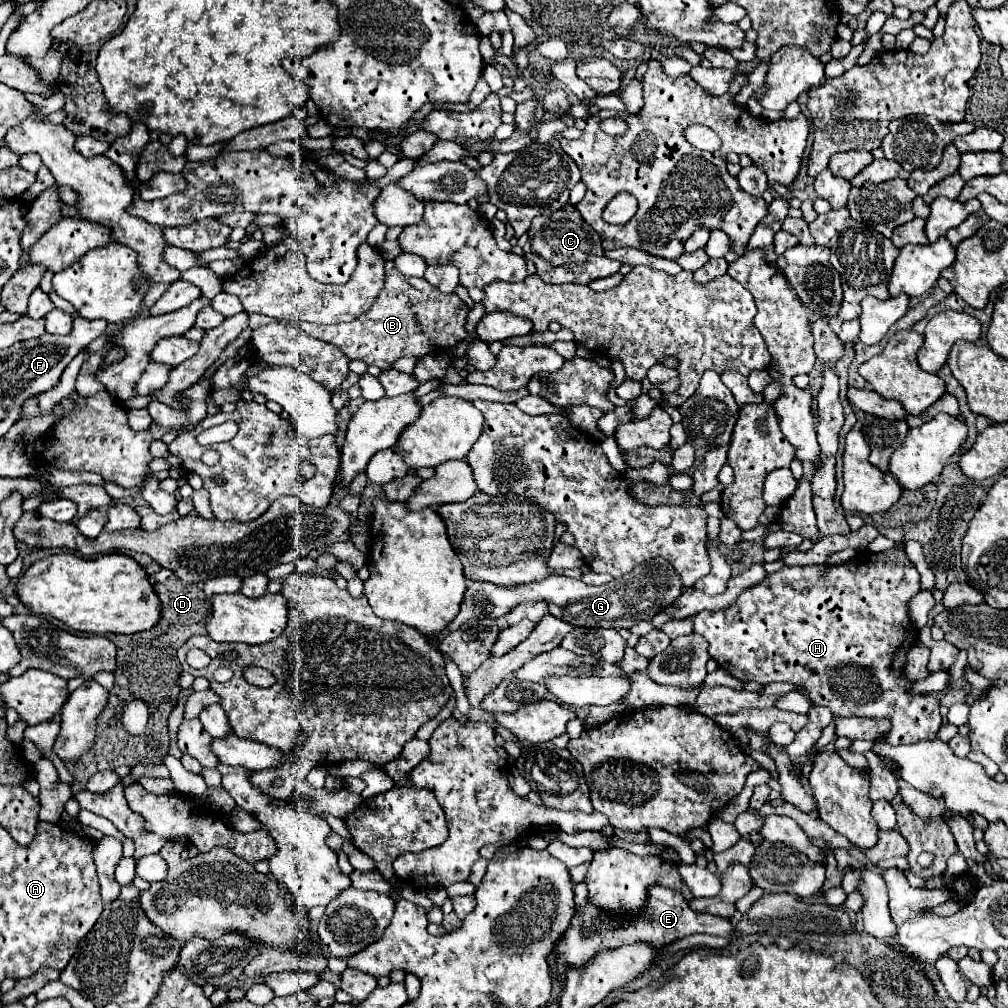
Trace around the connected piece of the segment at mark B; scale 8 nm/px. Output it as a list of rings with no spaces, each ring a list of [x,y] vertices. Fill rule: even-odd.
[[[393,268],[385,276],[385,288],[381,296],[375,300],[369,312],[361,314],[357,320],[349,324],[309,324],[301,322],[299,328],[309,336],[331,342],[339,346],[351,360],[359,358],[365,364],[379,366],[381,370],[389,370],[395,360],[403,356],[427,356],[437,350],[451,350],[457,344],[465,342],[467,336],[467,304],[457,294],[445,294],[425,278],[413,278],[397,272]]]

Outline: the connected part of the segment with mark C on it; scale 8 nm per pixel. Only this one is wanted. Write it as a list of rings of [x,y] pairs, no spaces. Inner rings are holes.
[[[567,204],[565,208],[557,210],[555,218],[537,216],[527,234],[529,242],[523,246],[525,258],[529,258],[535,264],[537,276],[549,284],[589,284],[591,280],[611,276],[621,268],[621,262],[609,260],[605,256],[597,232],[593,232],[593,228],[583,220],[583,216],[577,212],[573,204]]]

